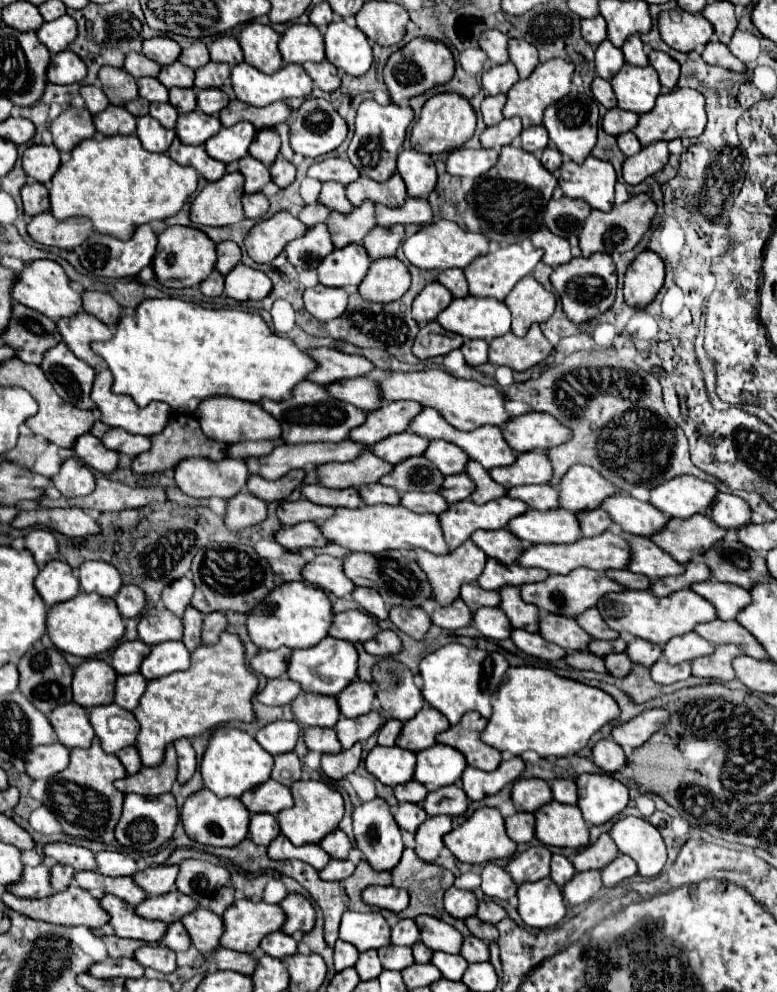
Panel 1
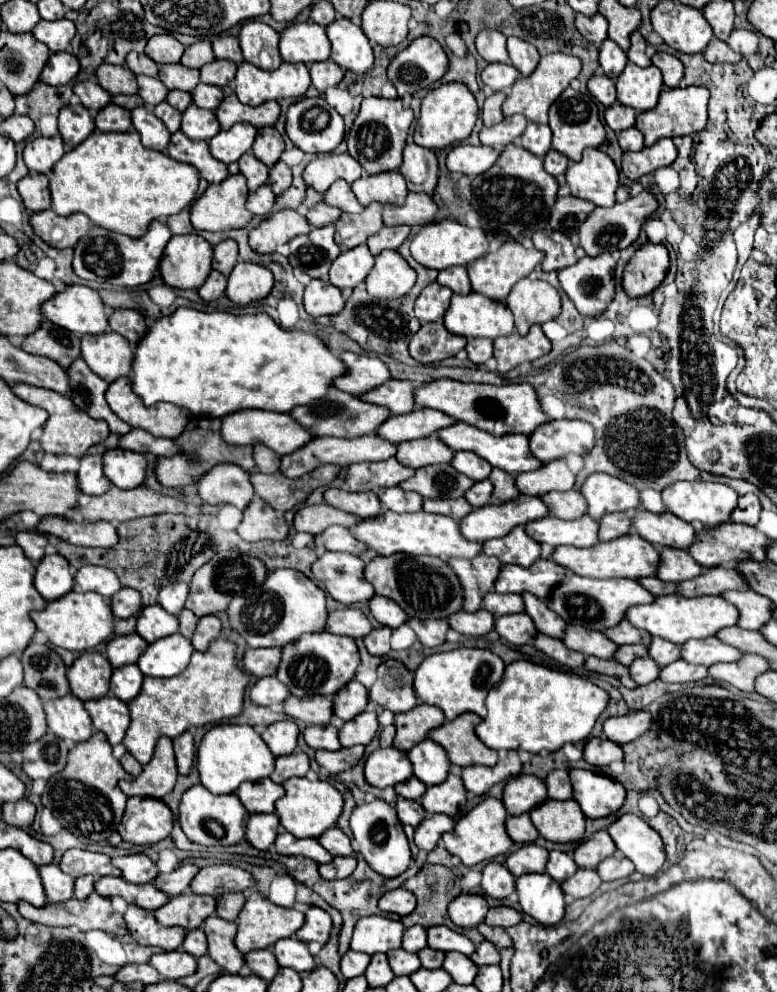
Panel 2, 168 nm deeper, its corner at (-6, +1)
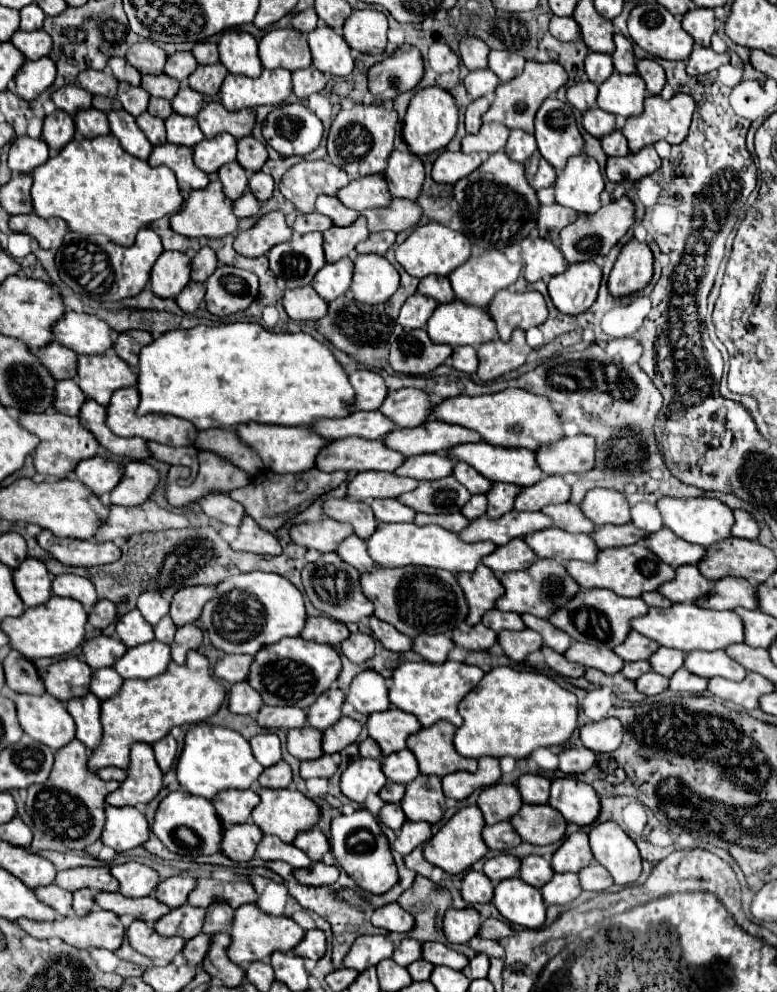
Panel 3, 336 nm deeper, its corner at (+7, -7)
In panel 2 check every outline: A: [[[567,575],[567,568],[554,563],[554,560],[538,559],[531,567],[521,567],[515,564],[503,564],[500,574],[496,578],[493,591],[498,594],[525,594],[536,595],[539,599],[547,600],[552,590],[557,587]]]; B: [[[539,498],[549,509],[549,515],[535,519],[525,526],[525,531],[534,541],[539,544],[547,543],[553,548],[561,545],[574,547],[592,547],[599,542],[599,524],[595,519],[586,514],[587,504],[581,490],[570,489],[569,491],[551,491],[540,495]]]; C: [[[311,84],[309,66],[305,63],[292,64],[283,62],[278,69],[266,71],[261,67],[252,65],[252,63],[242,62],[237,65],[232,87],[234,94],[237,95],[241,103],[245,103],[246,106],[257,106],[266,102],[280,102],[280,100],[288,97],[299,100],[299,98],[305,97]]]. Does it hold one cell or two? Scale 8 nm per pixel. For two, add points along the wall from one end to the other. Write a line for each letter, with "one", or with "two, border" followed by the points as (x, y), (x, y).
A: one
B: two, border (585, 514), (574, 519), (564, 519), (549, 515)
C: one

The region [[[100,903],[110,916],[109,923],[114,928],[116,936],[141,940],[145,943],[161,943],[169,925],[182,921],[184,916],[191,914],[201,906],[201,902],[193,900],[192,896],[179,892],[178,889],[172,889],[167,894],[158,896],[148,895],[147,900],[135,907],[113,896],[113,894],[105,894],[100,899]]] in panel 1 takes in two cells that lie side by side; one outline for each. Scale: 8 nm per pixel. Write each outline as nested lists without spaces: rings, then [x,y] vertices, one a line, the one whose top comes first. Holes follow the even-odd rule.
[[[172,889],[167,894],[148,895],[147,900],[135,906],[135,910],[141,918],[159,920],[172,925],[182,921],[184,916],[191,914],[200,906],[201,902],[193,900],[192,896]]]
[[[105,894],[100,899],[102,908],[110,916],[110,925],[114,928],[116,936],[131,940],[141,940],[145,943],[161,943],[167,932],[169,924],[159,920],[146,920],[138,916],[135,907],[113,896]]]

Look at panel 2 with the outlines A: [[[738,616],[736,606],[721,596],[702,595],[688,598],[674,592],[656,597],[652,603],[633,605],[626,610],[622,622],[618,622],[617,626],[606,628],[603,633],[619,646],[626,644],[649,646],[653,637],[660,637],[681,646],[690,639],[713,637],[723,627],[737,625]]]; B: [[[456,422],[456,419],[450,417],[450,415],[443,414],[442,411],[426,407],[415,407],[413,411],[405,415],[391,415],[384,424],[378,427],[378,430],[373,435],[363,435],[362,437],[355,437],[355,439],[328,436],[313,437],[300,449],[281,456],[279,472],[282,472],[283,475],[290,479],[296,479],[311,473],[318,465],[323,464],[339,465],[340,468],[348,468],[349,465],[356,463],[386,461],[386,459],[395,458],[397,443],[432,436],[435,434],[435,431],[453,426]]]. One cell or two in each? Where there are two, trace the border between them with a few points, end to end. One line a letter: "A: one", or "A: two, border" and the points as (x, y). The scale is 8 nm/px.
A: two, border (624, 618), (638, 628), (647, 630), (653, 636)
B: two, border (375, 434), (385, 439), (395, 445)

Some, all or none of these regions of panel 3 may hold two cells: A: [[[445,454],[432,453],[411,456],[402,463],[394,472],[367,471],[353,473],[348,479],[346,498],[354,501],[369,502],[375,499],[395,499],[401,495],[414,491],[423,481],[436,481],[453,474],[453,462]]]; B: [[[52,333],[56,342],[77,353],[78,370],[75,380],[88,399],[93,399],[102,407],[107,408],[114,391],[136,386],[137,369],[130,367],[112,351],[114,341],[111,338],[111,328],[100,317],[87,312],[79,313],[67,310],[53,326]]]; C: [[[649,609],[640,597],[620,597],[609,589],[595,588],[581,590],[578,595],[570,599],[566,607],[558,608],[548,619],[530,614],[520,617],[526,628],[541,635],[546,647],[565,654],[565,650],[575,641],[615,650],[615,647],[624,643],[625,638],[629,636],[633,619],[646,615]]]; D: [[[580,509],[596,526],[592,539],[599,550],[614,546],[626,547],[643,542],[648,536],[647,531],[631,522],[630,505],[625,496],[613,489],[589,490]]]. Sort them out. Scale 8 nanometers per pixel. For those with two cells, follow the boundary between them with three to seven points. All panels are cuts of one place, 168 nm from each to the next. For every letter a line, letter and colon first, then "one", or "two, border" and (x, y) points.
A: two, border (393, 472), (399, 476), (409, 476), (420, 481)
B: two, border (111, 350), (109, 349), (102, 354), (81, 354), (78, 356)
C: two, border (548, 619), (555, 626), (563, 630), (572, 641)
D: two, border (631, 522), (604, 524), (596, 528)

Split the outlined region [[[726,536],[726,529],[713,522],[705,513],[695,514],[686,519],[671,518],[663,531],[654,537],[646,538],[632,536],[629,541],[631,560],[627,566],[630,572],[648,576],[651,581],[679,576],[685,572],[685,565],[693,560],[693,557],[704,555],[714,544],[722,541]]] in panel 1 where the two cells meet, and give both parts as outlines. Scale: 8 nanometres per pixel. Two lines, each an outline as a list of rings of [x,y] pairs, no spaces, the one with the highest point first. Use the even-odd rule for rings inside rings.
[[[703,513],[686,519],[669,519],[667,527],[651,537],[651,540],[665,552],[671,553],[676,561],[687,565],[693,557],[704,555],[725,536],[726,529]]]
[[[632,536],[629,546],[631,560],[627,569],[630,572],[648,576],[651,581],[679,576],[685,572],[685,564],[676,561],[671,553],[659,548],[651,538]]]

